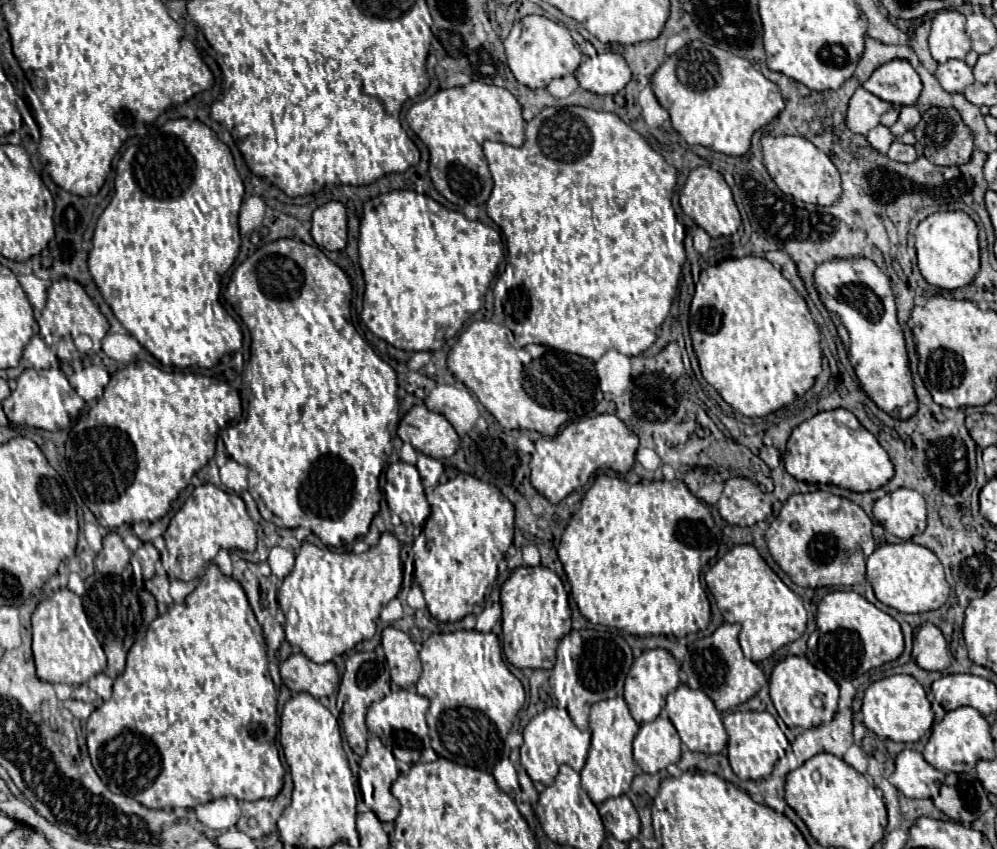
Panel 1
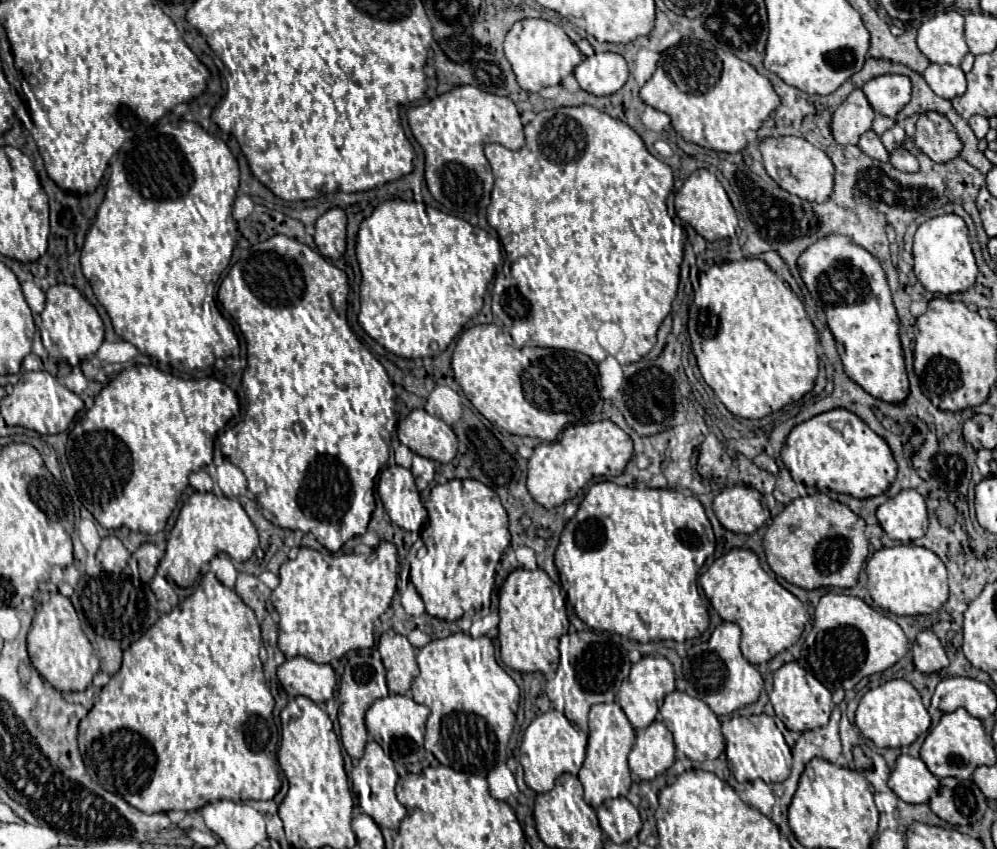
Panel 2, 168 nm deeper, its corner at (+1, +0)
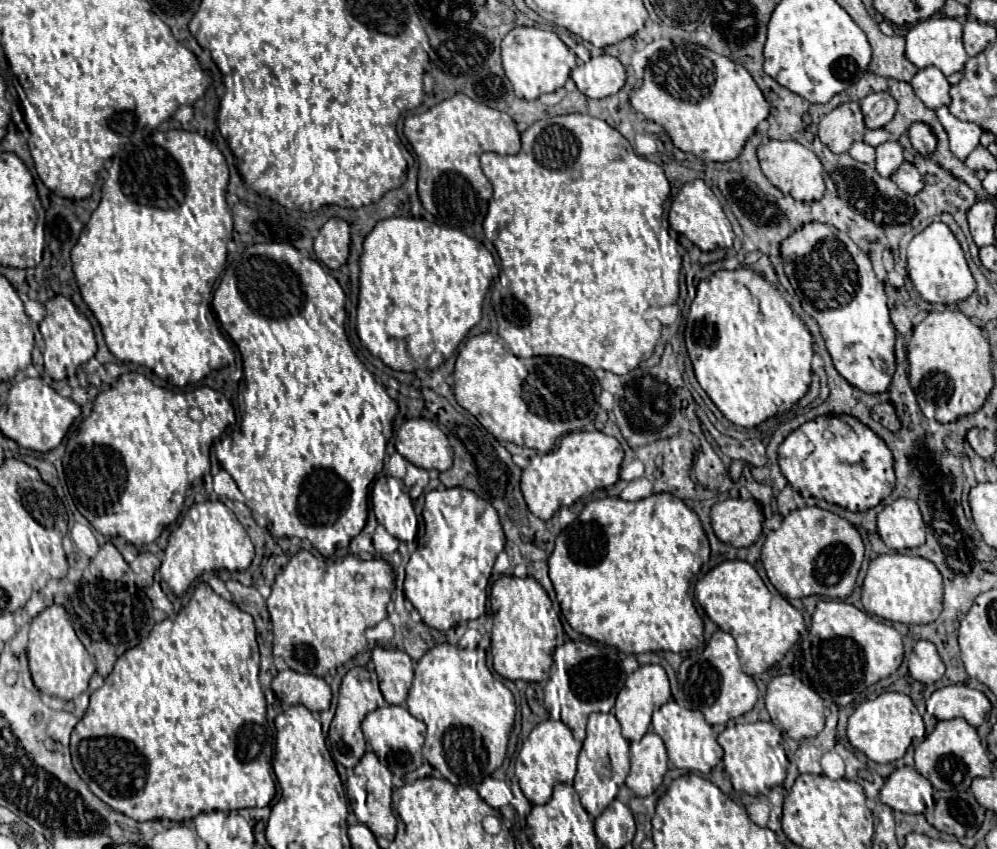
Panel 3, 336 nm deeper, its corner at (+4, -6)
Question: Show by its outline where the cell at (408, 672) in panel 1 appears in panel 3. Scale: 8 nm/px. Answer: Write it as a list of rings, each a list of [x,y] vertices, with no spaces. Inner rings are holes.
[[[376,646],[372,650],[372,660],[376,664],[376,674],[384,700],[388,704],[402,704],[414,678],[412,658],[400,648]]]

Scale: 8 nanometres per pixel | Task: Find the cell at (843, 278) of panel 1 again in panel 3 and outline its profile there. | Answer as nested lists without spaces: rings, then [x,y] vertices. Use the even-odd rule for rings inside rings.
[[[818,222],[806,224],[800,232],[784,240],[782,258],[786,276],[802,302],[802,310],[816,318],[842,378],[866,394],[886,392],[896,368],[896,328],[890,322],[884,284],[876,278],[870,258],[848,234]]]

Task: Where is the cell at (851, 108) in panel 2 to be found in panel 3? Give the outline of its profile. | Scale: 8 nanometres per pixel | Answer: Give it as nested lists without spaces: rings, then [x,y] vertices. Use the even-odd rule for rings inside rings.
[[[846,102],[826,114],[818,124],[820,140],[832,152],[848,152],[852,142],[864,138],[864,116],[858,102]]]

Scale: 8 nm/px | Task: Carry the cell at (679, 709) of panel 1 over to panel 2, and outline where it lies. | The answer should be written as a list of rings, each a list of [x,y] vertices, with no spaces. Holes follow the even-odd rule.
[[[675,690],[673,694],[669,694],[659,710],[663,724],[671,730],[673,740],[675,740],[675,748],[681,750],[687,758],[695,760],[695,762],[705,762],[705,760],[715,760],[723,750],[725,750],[725,738],[721,734],[721,724],[717,720],[717,716],[711,712],[711,708],[699,700],[699,698],[691,698],[685,692]]]

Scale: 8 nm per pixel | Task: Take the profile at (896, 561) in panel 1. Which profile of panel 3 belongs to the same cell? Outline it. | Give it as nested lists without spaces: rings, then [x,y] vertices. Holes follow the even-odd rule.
[[[890,552],[876,556],[870,562],[862,586],[862,604],[868,614],[880,616],[884,620],[904,624],[928,624],[934,622],[942,612],[942,594],[942,576],[930,560]]]

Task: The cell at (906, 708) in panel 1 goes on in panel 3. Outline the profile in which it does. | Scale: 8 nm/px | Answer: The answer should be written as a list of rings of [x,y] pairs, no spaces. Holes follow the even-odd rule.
[[[884,692],[874,700],[860,704],[848,720],[848,740],[870,760],[886,764],[902,758],[914,738],[924,738],[924,722],[914,702],[900,692]]]

